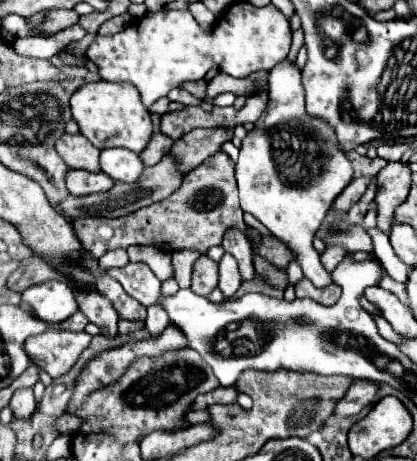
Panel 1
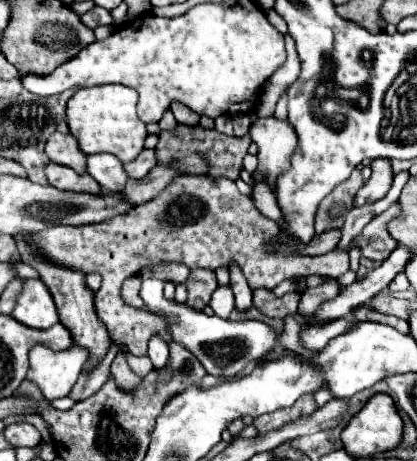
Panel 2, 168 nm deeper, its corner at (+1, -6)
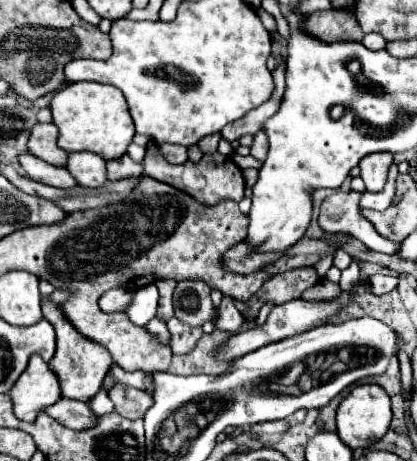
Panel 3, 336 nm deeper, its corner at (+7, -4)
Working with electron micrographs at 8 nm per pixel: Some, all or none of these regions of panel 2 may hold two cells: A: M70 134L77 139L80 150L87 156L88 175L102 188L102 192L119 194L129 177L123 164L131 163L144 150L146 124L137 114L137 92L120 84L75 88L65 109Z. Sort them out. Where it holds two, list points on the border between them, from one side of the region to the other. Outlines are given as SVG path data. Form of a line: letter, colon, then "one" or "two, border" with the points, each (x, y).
A: two, border (87, 156), (97, 152), (108, 152), (113, 154), (122, 164)

